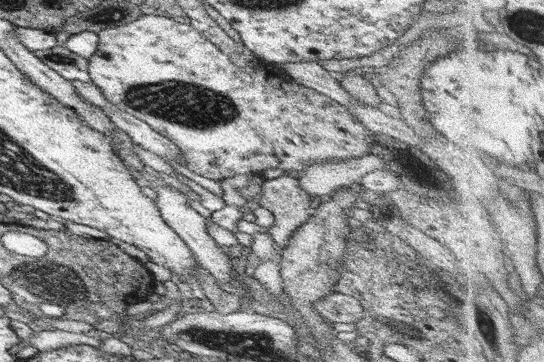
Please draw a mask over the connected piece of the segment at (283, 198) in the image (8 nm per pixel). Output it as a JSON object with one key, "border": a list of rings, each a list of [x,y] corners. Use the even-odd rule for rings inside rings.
{"border":[[[282,175],[273,180],[261,180],[261,191],[253,199],[256,206],[271,213],[273,227],[268,229],[273,242],[286,249],[289,238],[311,214],[308,195],[299,188],[299,181]]]}

